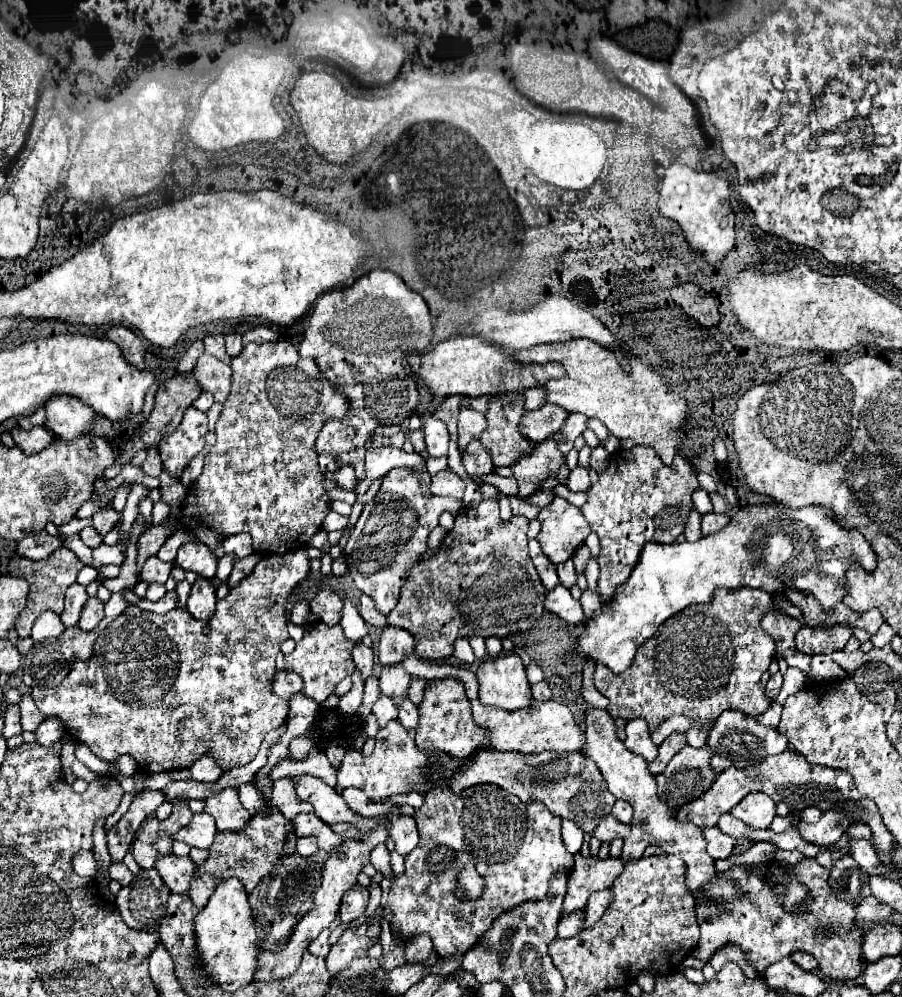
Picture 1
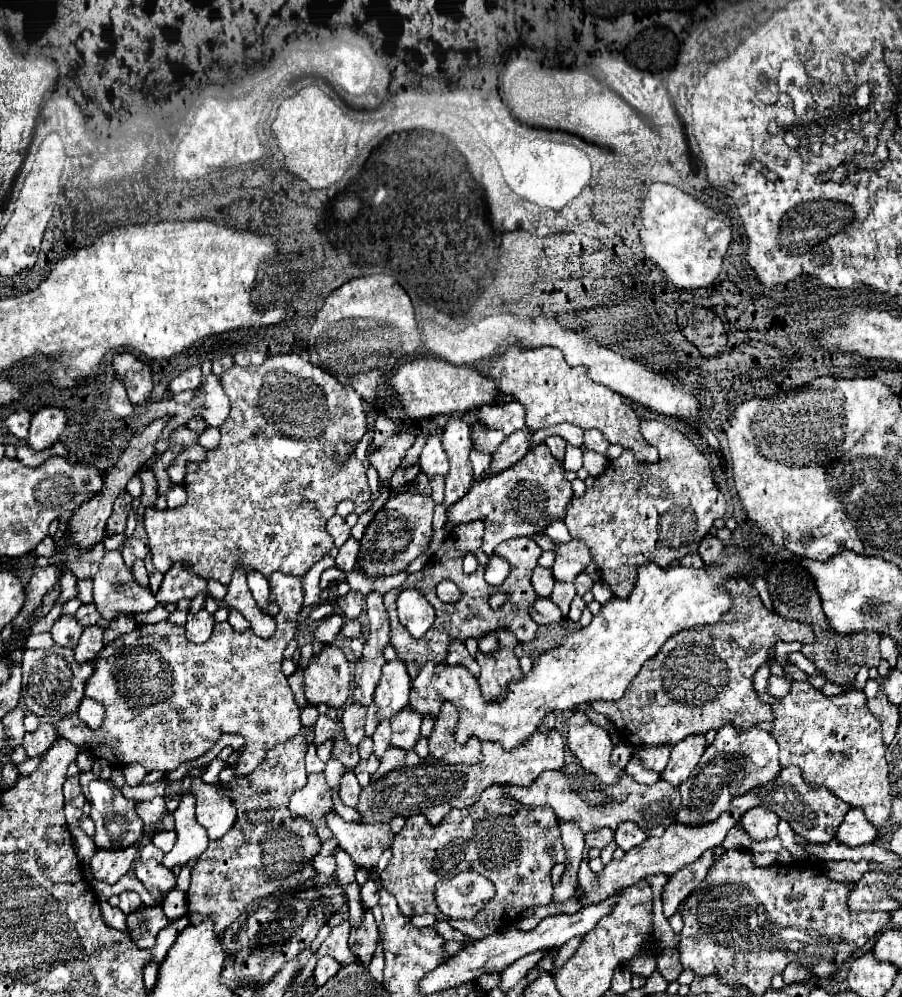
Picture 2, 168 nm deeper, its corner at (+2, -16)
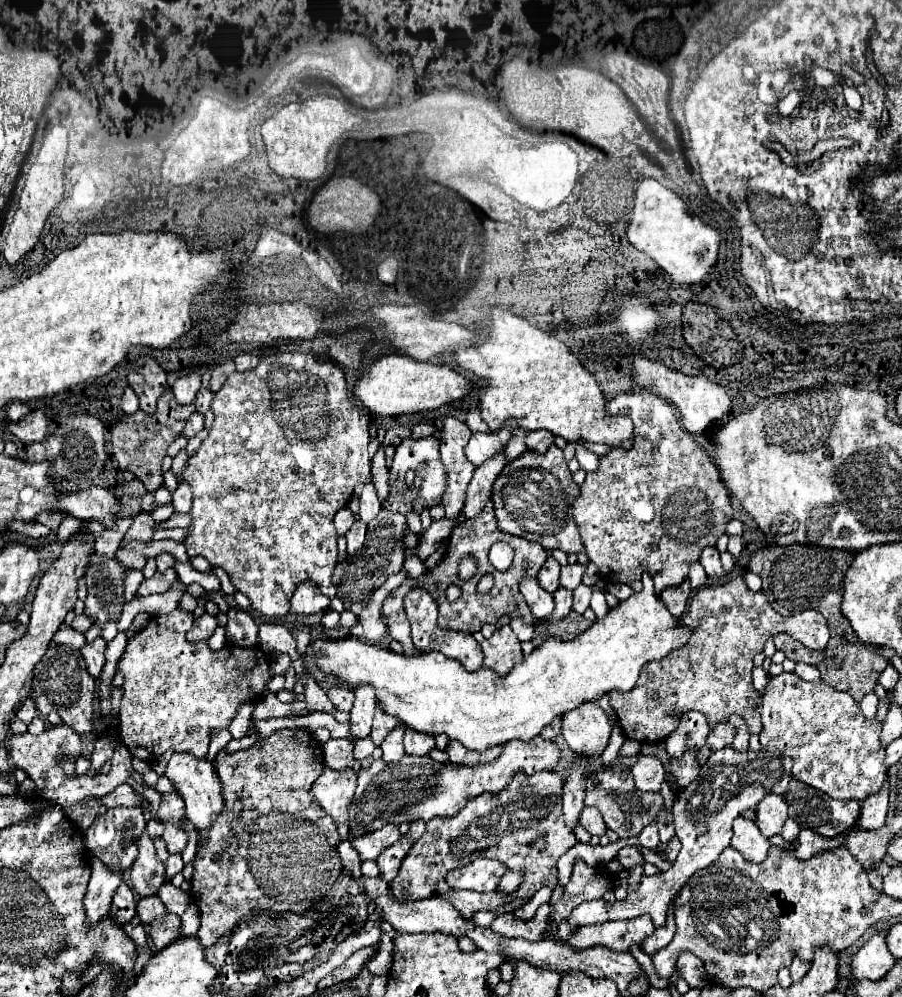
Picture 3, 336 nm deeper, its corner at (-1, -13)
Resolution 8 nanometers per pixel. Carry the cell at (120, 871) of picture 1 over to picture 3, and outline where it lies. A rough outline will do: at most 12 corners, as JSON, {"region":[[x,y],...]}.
{"region":[[157,895],[137,901],[141,923],[153,923],[167,909]]}

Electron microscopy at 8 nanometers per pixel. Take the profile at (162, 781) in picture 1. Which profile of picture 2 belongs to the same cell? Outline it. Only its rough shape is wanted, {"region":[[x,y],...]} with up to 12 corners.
{"region":[[90,780],[96,848],[140,842],[138,800],[110,780]]}

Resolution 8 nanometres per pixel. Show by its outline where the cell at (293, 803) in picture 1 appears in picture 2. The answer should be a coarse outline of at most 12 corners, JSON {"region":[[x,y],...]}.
{"region":[[310,774],[290,796],[292,818],[314,822],[322,842],[332,792],[324,774]]}

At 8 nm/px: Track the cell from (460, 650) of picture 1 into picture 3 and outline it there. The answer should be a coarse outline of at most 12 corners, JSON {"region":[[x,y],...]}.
{"region":[[417,587],[405,597],[419,651],[441,651],[467,671],[483,665],[471,633],[441,629],[438,607]]}

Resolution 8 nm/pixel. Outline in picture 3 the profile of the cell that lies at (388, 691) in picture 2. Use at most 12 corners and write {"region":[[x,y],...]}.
{"region":[[375,713],[371,739],[375,745],[395,729],[399,721],[387,713]]}

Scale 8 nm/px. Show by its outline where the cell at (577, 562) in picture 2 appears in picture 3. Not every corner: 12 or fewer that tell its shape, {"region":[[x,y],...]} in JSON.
{"region":[[585,565],[561,569],[561,587],[575,589],[581,583]]}

